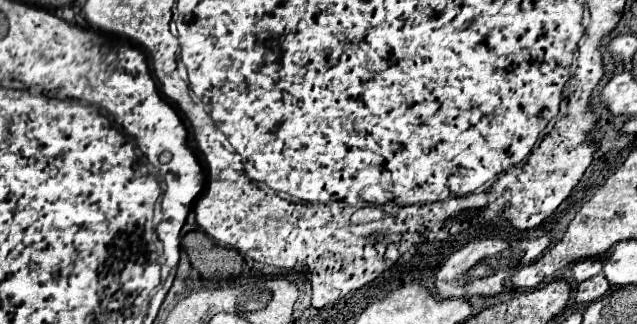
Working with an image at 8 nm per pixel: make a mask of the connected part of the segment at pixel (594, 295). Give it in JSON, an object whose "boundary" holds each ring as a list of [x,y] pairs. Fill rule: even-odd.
{"boundary":[[[594,275],[592,279],[586,279],[584,283],[578,285],[576,303],[590,303],[590,301],[606,295],[606,291],[610,291],[610,285],[604,279],[604,275]]]}

